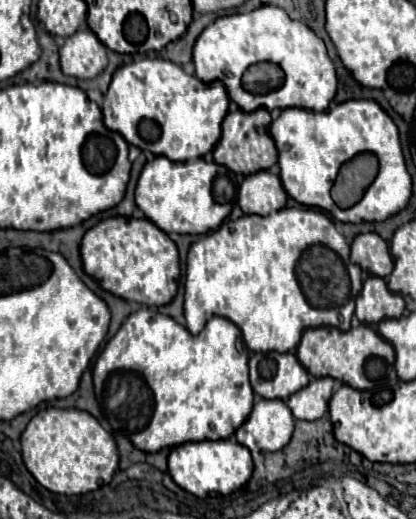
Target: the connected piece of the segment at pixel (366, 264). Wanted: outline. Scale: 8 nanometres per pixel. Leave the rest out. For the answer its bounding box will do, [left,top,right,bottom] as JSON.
[350,232,394,278]

